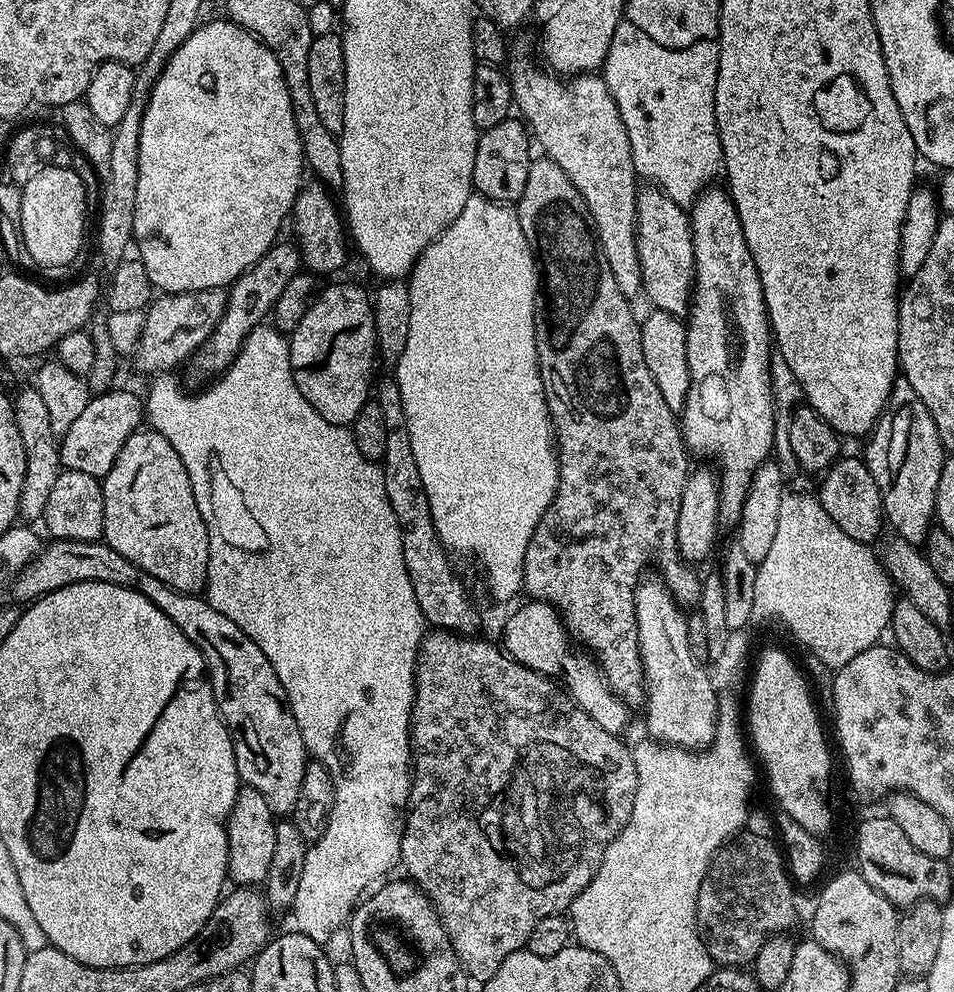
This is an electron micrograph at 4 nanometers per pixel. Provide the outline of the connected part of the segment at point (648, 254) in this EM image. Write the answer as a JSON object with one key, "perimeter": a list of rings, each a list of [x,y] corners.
{"perimeter":[[[648,186],[636,197],[636,245],[642,270],[642,292],[658,312],[687,317],[690,311],[692,282],[696,278],[692,246],[692,221],[689,213],[655,186]]]}

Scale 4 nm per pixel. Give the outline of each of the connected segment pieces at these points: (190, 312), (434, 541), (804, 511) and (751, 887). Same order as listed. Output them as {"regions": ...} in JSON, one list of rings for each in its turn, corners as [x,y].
{"regions":[[[[222,288],[157,295],[144,312],[142,338],[134,353],[137,366],[151,374],[168,374],[176,370],[172,368],[178,367],[187,356],[189,359],[206,342],[227,305],[228,293]]],[[[388,374],[381,380],[379,377],[374,388],[374,396],[382,410],[382,422],[386,422],[386,454],[382,461],[386,498],[390,502],[390,510],[394,510],[394,518],[398,518],[398,526],[402,534],[402,558],[406,561],[406,574],[410,574],[410,586],[414,586],[414,598],[418,598],[424,623],[441,632],[479,633],[476,631],[480,628],[480,616],[476,613],[476,608],[472,605],[472,600],[464,590],[463,584],[456,577],[456,572],[448,561],[449,553],[441,544],[439,534],[436,533],[434,518],[430,514],[430,502],[422,486],[422,474],[418,474],[418,462],[414,462],[414,450],[410,450],[410,430],[406,426],[406,414],[402,410],[402,394],[396,385],[395,375]]],[[[796,492],[785,493],[778,514],[778,527],[773,546],[763,562],[757,565],[754,584],[755,617],[772,618],[786,626],[804,646],[812,649],[811,655],[836,671],[855,655],[870,649],[889,629],[896,601],[894,584],[871,545],[858,542],[822,509],[817,495]]],[[[737,835],[716,853],[698,890],[696,903],[696,918],[704,943],[708,945],[709,952],[717,957],[724,956],[722,964],[726,968],[744,968],[751,965],[764,943],[770,938],[787,933],[788,927],[796,920],[796,896],[792,893],[794,881],[789,875],[785,857],[777,841],[772,841],[768,836],[744,835]]]]}

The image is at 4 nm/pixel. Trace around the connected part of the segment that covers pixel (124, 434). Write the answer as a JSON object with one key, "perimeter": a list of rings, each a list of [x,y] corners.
{"perimeter":[[[109,390],[93,395],[86,410],[82,410],[82,415],[70,425],[70,430],[66,430],[66,434],[59,437],[60,463],[64,468],[82,470],[82,474],[103,478],[110,466],[114,466],[118,450],[126,446],[126,438],[140,431],[146,420],[146,408],[141,397],[139,400],[132,392],[116,391]]]}

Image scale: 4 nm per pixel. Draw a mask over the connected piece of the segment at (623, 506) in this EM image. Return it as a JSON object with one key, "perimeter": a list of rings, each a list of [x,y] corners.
{"perimeter":[[[547,158],[533,159],[530,163],[530,174],[526,174],[526,190],[522,190],[520,199],[515,205],[516,216],[522,226],[522,234],[526,234],[526,242],[530,242],[530,250],[536,259],[536,266],[540,273],[538,276],[538,294],[535,306],[536,326],[536,361],[540,363],[540,377],[544,383],[544,397],[548,403],[548,414],[552,418],[554,433],[554,447],[556,450],[556,463],[560,466],[560,477],[554,498],[542,514],[538,526],[534,526],[534,534],[530,538],[530,546],[526,546],[524,559],[524,586],[523,591],[534,600],[541,600],[555,608],[568,635],[581,649],[587,650],[594,657],[604,680],[615,696],[619,696],[629,706],[643,705],[646,700],[646,685],[644,682],[644,659],[640,653],[638,640],[638,622],[634,596],[636,588],[640,585],[645,575],[644,567],[657,556],[664,567],[663,575],[672,576],[671,583],[684,584],[688,576],[684,573],[686,561],[680,556],[676,545],[676,531],[678,530],[678,506],[682,506],[682,490],[688,481],[690,471],[690,453],[684,446],[684,438],[680,431],[677,413],[666,406],[662,393],[658,391],[654,377],[646,366],[646,358],[642,358],[642,338],[640,337],[640,320],[632,313],[629,297],[618,290],[618,282],[614,282],[614,274],[610,274],[610,266],[606,266],[606,258],[600,249],[596,237],[596,227],[590,218],[590,210],[586,210],[586,202],[578,190],[574,190],[574,182],[562,174],[562,166],[558,166]]]}

